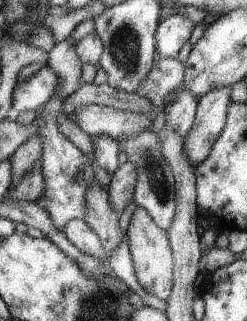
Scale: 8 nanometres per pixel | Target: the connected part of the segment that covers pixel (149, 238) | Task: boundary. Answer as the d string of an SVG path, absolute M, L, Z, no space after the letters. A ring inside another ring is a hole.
M137 207L127 229L128 246L134 263L136 278L145 292L167 301L172 295L175 279L175 254L172 253L168 234L153 221L145 208Z

